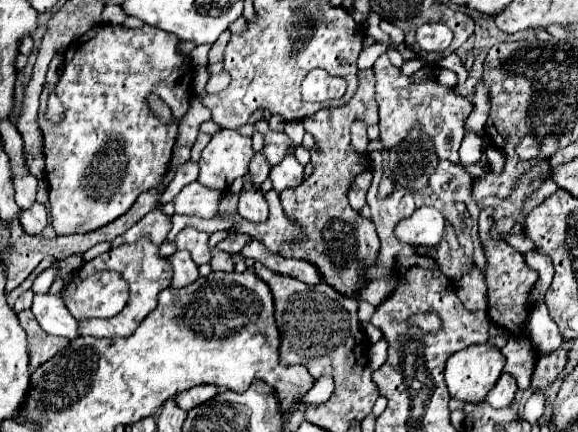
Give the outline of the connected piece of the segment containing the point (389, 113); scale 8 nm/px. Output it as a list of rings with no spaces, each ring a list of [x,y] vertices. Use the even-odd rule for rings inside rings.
[[[383,53],[375,65],[375,79],[377,79],[377,103],[379,103],[379,141],[383,143],[383,149],[391,149],[393,145],[397,145],[399,141],[403,141],[409,133],[409,129],[419,121],[427,133],[435,139],[437,147],[439,147],[439,157],[460,163],[459,148],[463,141],[463,125],[467,115],[473,109],[473,103],[455,93],[455,89],[437,83],[435,77],[425,77],[421,81],[415,81],[413,77],[407,77],[401,73],[401,69],[397,69],[387,53]]]

